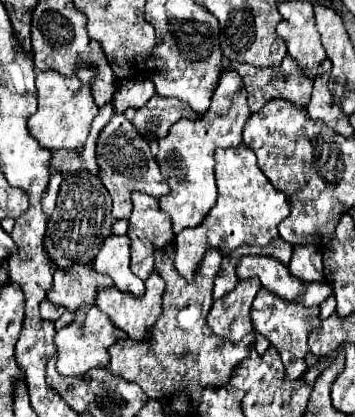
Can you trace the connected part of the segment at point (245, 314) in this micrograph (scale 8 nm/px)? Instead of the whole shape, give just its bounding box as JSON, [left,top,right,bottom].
[207,278,261,344]

